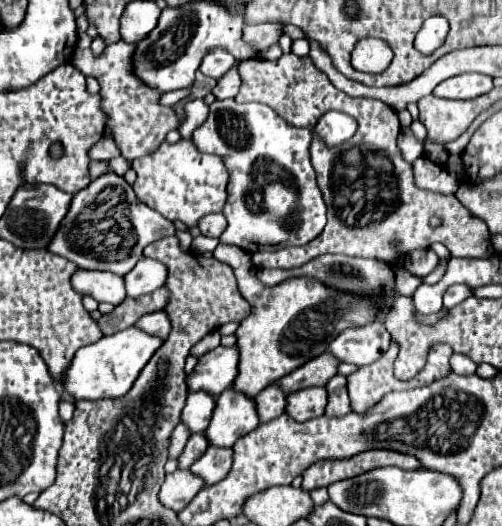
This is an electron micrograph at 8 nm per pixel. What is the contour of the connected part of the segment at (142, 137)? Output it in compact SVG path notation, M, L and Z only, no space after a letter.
M124 40L106 46L102 56L92 56L90 50L76 50L72 64L84 74L94 76L100 82L100 96L102 96L102 112L106 114L106 132L112 134L120 154L132 162L134 158L142 158L152 154L162 142L166 132L176 130L180 120L172 112L172 108L164 108L158 104L160 92L144 86L132 74L132 52L134 44L126 44Z

